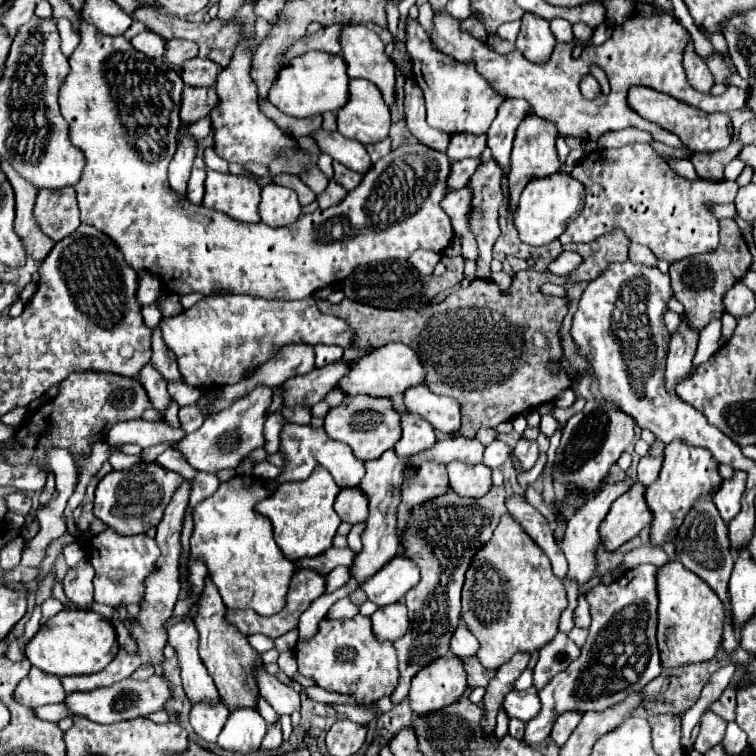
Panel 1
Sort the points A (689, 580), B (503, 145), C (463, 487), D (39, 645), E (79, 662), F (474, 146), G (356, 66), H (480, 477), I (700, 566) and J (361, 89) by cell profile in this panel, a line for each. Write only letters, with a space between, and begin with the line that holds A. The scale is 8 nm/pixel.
A
B
C H
D E
F
G
I
J

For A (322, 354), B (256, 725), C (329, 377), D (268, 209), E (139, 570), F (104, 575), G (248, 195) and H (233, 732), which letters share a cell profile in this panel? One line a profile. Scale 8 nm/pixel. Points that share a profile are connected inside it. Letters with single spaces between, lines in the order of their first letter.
A
B H
C
D
E F
G

